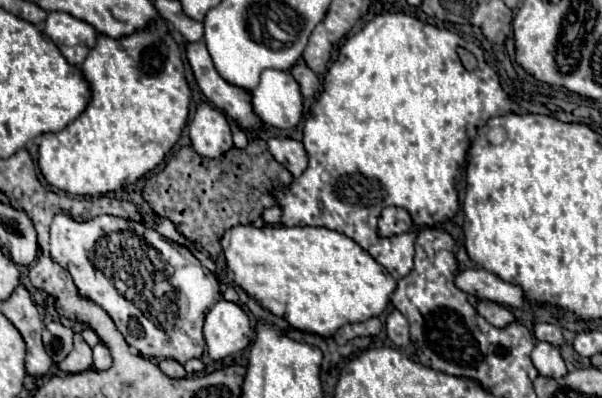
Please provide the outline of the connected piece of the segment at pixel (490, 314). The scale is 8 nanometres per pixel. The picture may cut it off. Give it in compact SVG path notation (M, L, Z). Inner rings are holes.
M480 301L478 303L478 313L490 323L490 325L494 325L494 327L506 327L506 325L510 325L510 323L514 323L514 313L512 311L508 311L506 307L502 307L502 305L498 305L498 303L494 303L494 301Z

